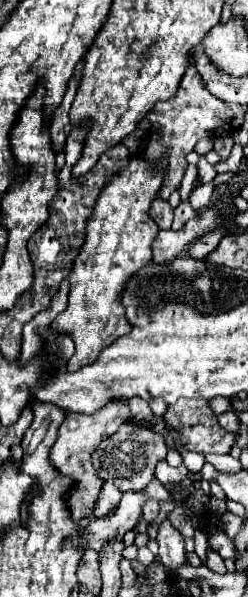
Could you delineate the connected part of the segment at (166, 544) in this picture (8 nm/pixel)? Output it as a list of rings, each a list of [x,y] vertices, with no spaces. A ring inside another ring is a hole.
[[[163,521],[159,527],[157,535],[159,543],[159,563],[167,571],[175,571],[185,563],[185,553],[183,553],[183,535],[171,525],[171,521]]]

